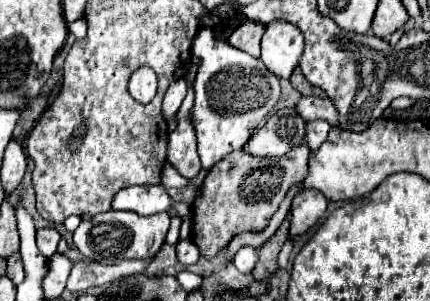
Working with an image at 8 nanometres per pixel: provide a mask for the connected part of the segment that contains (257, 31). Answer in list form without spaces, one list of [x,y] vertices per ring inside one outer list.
[[[246,20],[242,26],[238,26],[232,36],[228,38],[228,42],[238,48],[238,50],[244,50],[248,52],[250,56],[258,58],[260,56],[260,38],[264,34],[264,26],[262,24],[256,24],[256,22],[250,22]]]

